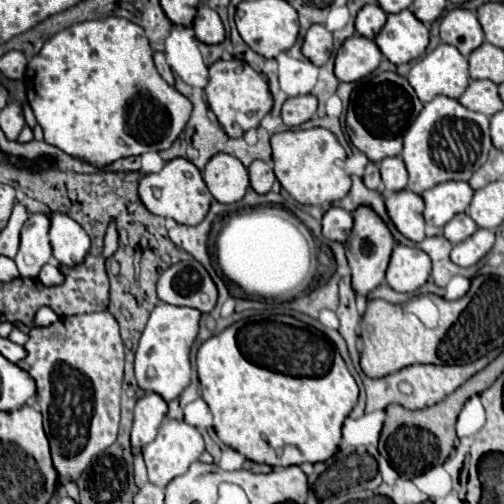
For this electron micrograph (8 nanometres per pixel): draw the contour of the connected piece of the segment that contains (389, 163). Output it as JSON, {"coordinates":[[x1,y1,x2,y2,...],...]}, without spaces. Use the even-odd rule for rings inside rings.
{"coordinates":[[400,156,384,158,382,162,378,162,378,168,380,168,382,182,384,182,386,190,390,190,390,192,400,192,400,190,406,188,408,174,406,174,406,166,402,164,402,158,400,158]]}

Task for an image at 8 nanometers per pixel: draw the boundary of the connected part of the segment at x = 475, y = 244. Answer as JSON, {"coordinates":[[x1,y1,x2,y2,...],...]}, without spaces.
{"coordinates":[[478,228,474,236,456,244,450,252,450,260,462,268,474,266,494,246,494,232]]}

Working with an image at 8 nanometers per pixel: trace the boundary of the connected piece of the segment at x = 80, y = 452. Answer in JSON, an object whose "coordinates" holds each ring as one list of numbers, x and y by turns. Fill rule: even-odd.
{"coordinates":[[108,310,66,316,48,328,32,328,24,348,28,356,18,366,36,380,36,406,44,416,58,480,60,484,66,476,78,480,86,464,114,444,118,434,124,376,124,344,118,322]]}

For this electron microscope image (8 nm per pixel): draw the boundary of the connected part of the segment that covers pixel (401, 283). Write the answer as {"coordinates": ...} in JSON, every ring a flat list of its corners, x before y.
{"coordinates":[[396,244,386,270,386,282,396,292,416,292,430,278,430,258,420,248]]}

